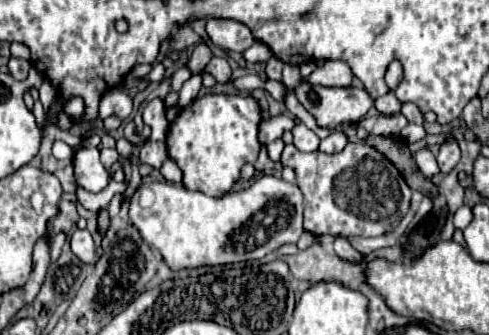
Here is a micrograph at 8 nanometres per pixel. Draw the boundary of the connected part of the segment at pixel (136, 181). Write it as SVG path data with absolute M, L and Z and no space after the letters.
M134 165L132 166L132 176L131 179L127 185L127 189L123 193L123 200L127 199L127 197L132 196L132 194L135 192L135 190L139 187L141 183L141 175L139 173L139 166Z

